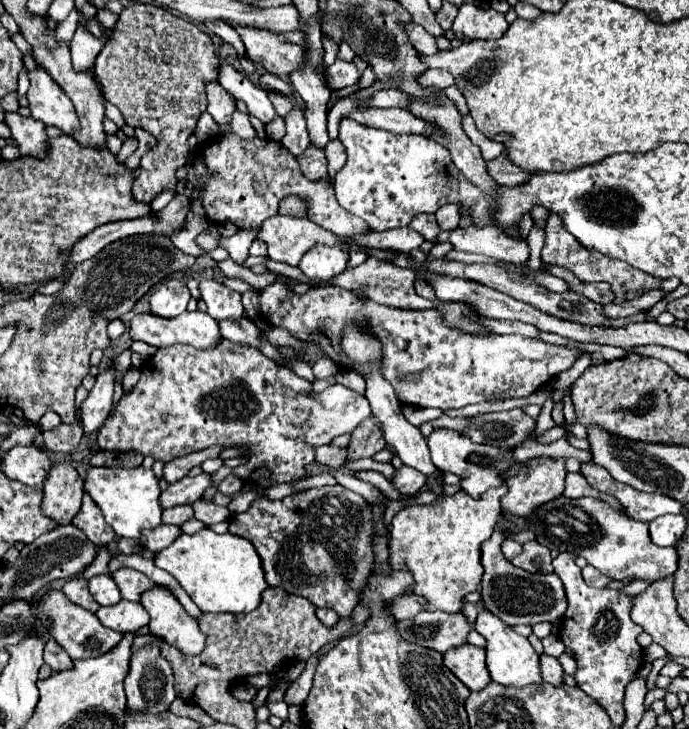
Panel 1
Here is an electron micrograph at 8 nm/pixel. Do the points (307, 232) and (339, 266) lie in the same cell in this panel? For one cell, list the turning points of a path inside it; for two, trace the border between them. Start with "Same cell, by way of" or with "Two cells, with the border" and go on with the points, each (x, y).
Two cells, with the border (298, 267), (304, 254), (316, 244), (350, 247)

